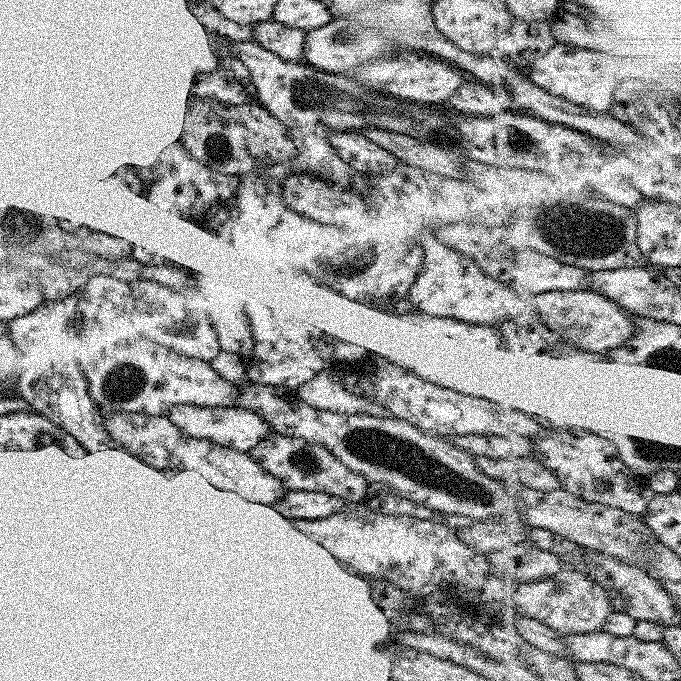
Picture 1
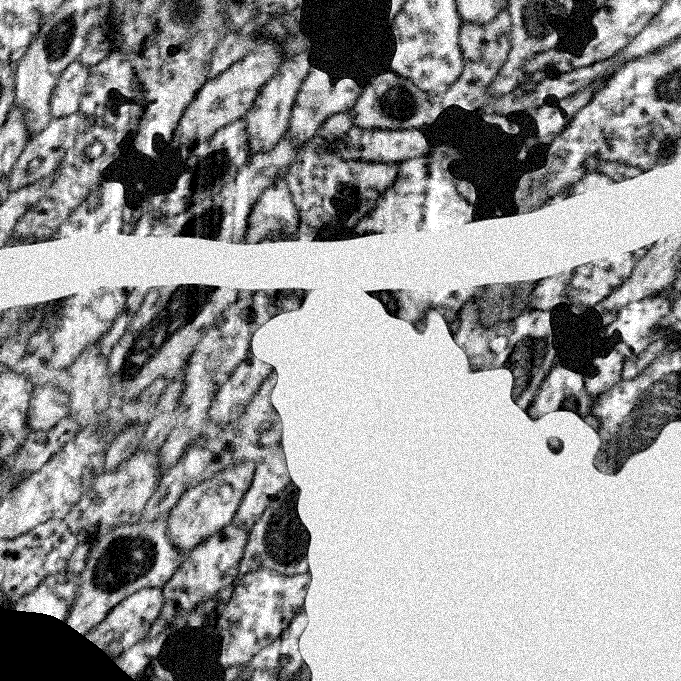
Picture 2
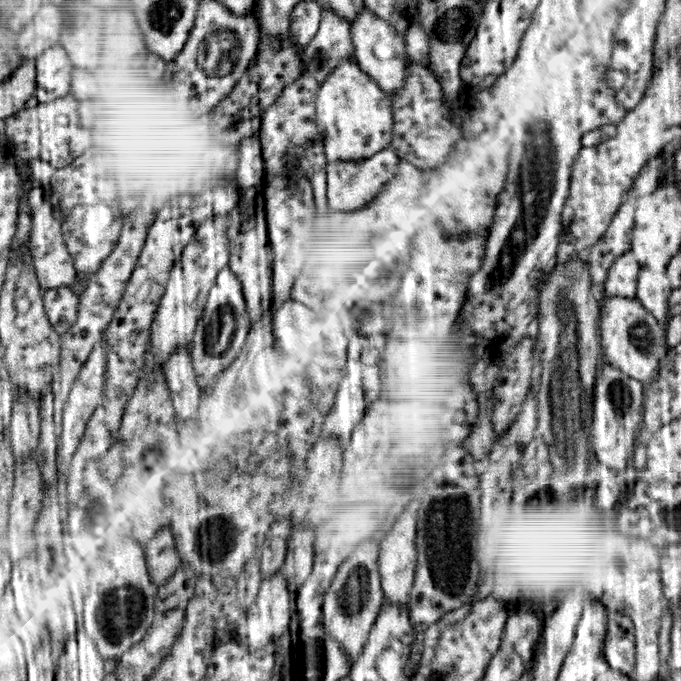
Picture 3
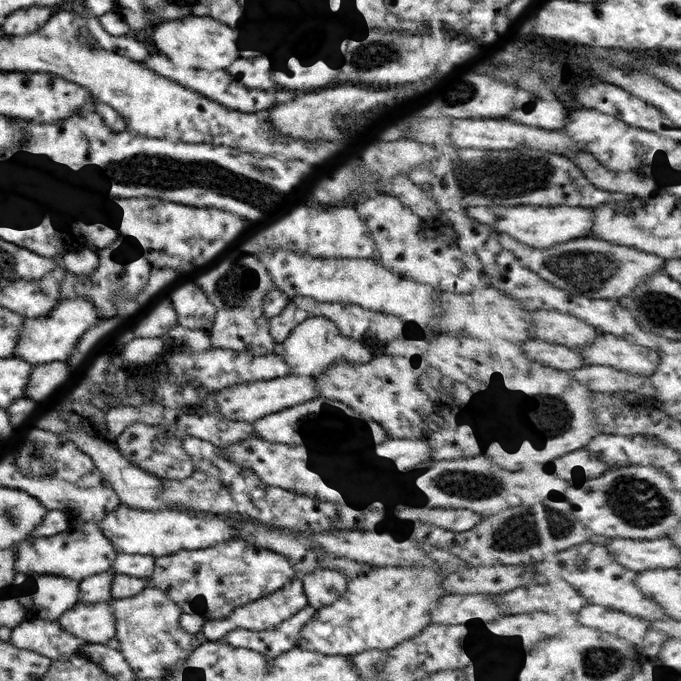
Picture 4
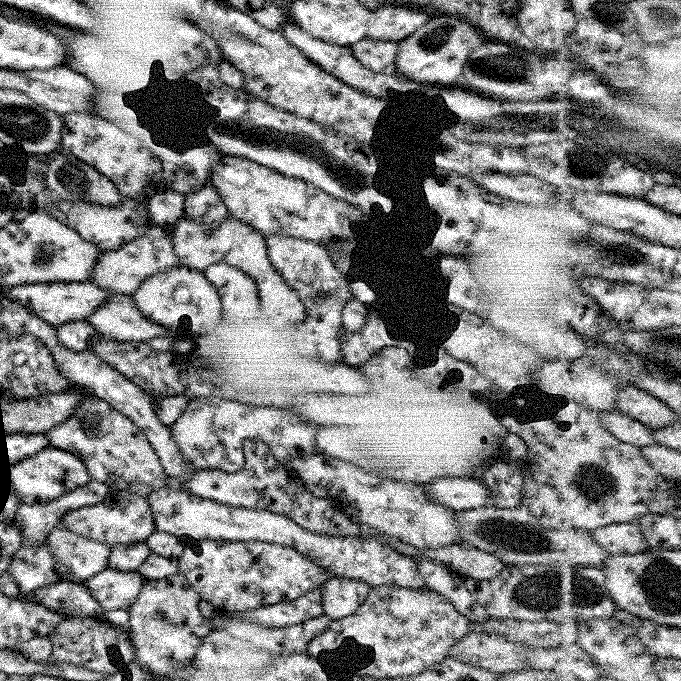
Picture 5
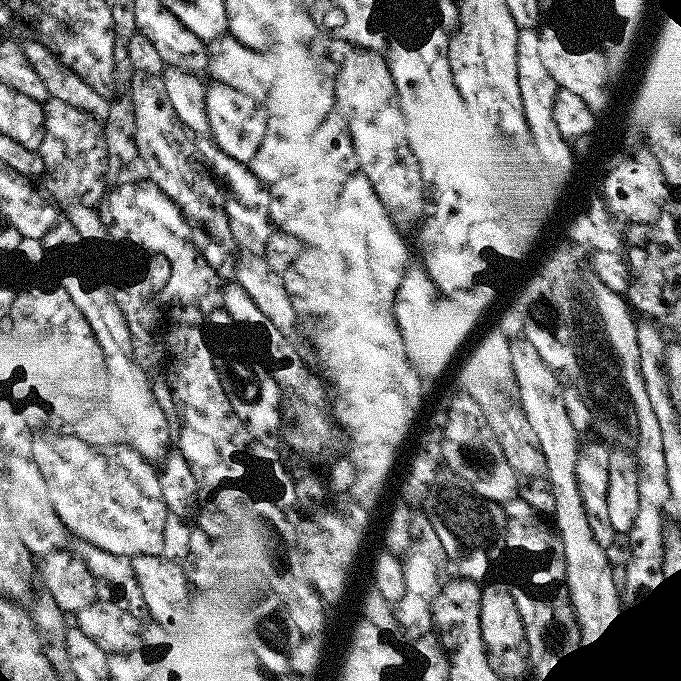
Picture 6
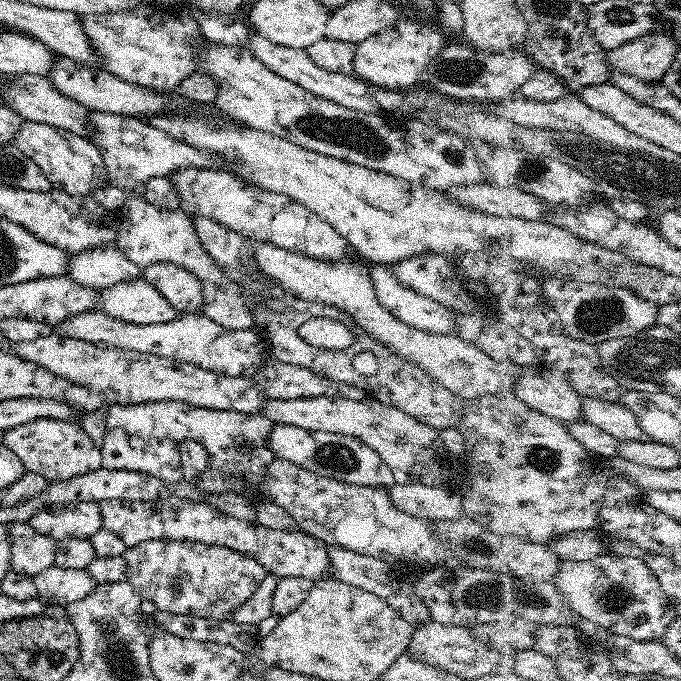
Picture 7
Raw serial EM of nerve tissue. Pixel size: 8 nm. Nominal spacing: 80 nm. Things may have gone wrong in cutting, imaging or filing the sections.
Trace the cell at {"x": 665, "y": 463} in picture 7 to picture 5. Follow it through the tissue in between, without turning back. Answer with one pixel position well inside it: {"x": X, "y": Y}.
{"x": 676, "y": 436}

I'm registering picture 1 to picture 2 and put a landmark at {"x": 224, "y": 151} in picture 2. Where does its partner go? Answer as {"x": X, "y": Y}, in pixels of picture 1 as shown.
{"x": 289, "y": 456}

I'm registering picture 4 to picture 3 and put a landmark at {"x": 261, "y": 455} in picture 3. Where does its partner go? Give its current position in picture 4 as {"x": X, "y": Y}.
{"x": 450, "y": 378}

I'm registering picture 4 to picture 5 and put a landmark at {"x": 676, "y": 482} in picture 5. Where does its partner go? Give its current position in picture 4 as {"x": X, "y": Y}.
{"x": 627, "y": 398}

